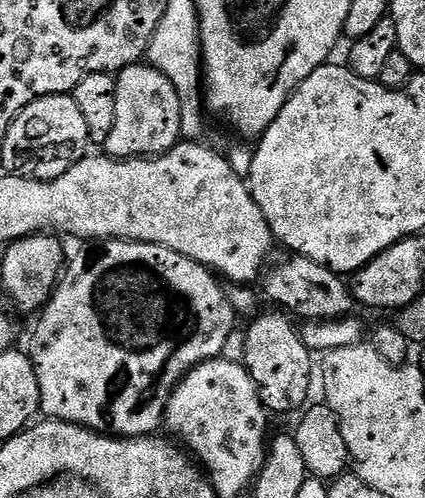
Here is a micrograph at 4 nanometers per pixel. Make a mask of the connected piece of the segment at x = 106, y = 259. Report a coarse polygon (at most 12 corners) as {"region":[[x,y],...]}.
{"region":[[108,238],[69,255],[32,357],[41,413],[163,425],[234,309],[207,266]]}

